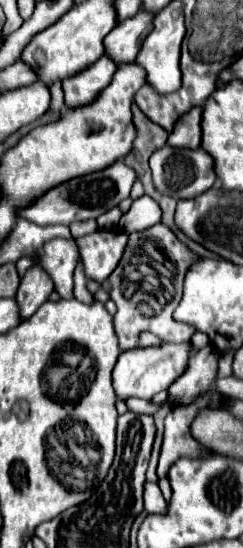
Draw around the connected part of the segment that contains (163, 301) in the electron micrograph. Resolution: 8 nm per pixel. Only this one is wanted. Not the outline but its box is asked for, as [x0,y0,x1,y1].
[102,222,198,350]

